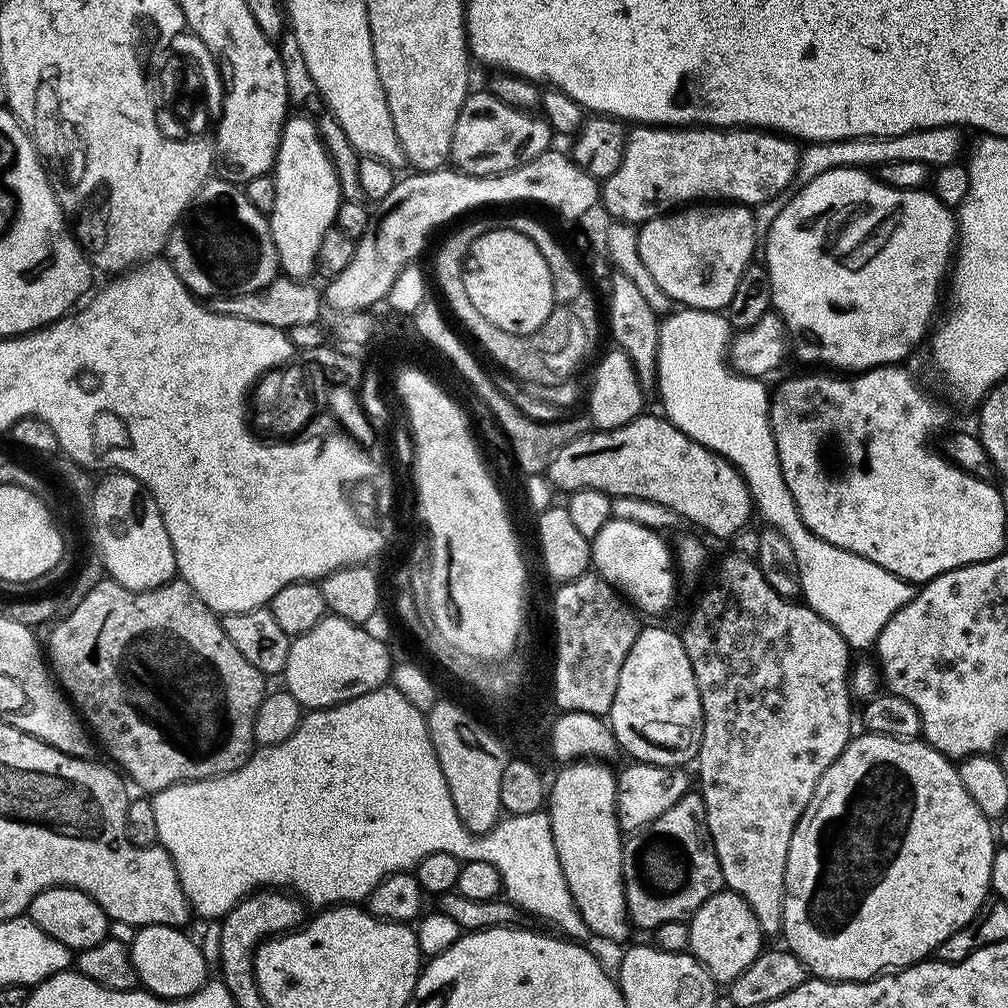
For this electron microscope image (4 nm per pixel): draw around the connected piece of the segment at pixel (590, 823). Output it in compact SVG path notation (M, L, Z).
M592 758L565 763L556 781L553 784L551 781L546 796L546 811L554 834L554 846L558 850L558 862L562 862L562 874L566 878L566 886L570 886L570 898L574 898L574 906L578 906L578 914L582 914L582 922L586 922L593 937L624 940L628 936L630 921L622 874L622 829L616 817L617 773L611 772L607 766L607 763Z

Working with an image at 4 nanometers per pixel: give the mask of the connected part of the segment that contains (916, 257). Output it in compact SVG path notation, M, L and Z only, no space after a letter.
M839 168L826 170L826 174L818 174L818 178L799 185L783 201L778 218L774 218L772 225L766 229L766 236L768 236L768 241L765 244L763 241L762 244L762 256L764 252L762 260L770 274L772 308L784 320L784 327L788 329L790 344L794 349L794 356L796 352L798 359L812 364L808 366L823 366L828 370L841 368L841 373L855 374L866 372L870 368L899 365L923 340L925 343L934 324L932 315L936 312L936 303L939 300L941 303L942 293L945 291L946 281L949 279L950 269L954 263L954 253L958 248L958 220L953 209L946 207L938 197L932 195L931 191L918 188L914 190L891 188L871 171L863 168Z

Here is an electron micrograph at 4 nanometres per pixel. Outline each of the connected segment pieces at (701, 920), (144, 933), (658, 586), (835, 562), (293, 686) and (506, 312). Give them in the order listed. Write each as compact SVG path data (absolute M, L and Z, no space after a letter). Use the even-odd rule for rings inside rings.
M721 890L715 892L697 912L693 912L688 924L690 930L691 955L717 982L730 982L754 962L762 950L762 933L754 910L738 894Z
M151 924L133 935L130 945L132 965L143 991L163 1000L181 1000L200 991L210 979L204 952L180 928Z
M613 518L590 540L591 567L595 573L643 615L662 613L674 598L674 558L661 536L657 529Z
M774 486L768 494L760 494L754 504L759 515L761 512L768 519L765 521L771 527L777 528L790 542L790 546L794 546L794 558L798 562L798 570L800 571L800 590L803 603L813 608L822 618L826 618L826 622L830 622L830 626L834 626L834 630L838 630L838 634L842 634L842 638L848 641L849 649L871 649L882 630L882 626L886 626L886 622L890 622L890 618L894 618L894 614L898 610L902 610L902 606L906 606L906 602L912 600L913 585L909 584L907 580L890 574L890 570L886 570L858 554L847 552L822 538L818 538L802 522L802 518L798 514L798 506L788 488Z
M328 614L306 634L295 637L290 646L288 661L282 673L286 691L296 699L305 709L331 708L334 704L341 704L347 700L358 698L362 694L372 692L375 688L383 688L389 683L394 659L388 653L388 648L376 636L368 633L367 627L351 624L342 618Z
M512 226L496 228L493 232L484 232L473 239L464 265L464 281L466 282L466 294L470 302L474 302L474 310L478 310L478 314L482 314L494 326L510 334L529 336L531 332L538 330L538 326L542 326L542 322L546 322L546 318L554 307L550 269L545 258L530 238Z

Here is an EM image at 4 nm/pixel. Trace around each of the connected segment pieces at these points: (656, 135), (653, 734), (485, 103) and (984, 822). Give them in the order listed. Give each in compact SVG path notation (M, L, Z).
M636 126L628 132L618 170L614 170L614 174L603 181L602 208L604 204L613 221L639 226L693 202L731 202L759 206L767 200L783 197L793 187L800 153L797 141L781 133L759 128Z
M641 627L634 646L622 662L622 674L618 674L618 688L614 690L612 709L606 713L613 736L621 749L629 752L633 761L657 764L663 768L688 766L700 754L704 711L698 694L698 682L694 682L694 670L690 658L686 658L683 639L668 628Z
M487 90L473 91L464 99L464 105L458 114L450 160L455 171L464 172L467 176L497 176L514 170L549 151L551 144L548 143L552 139L554 139L554 133L543 115L524 112L521 108L511 108L506 102L495 100Z
M873 732L863 735L849 740L846 750L842 750L826 774L822 774L798 826L794 826L790 850L786 854L782 940L788 951L805 964L809 973L821 980L871 980L889 970L909 968L911 964L929 959L936 948L954 934L954 930L962 930L962 926L978 914L985 900L989 899L992 887L992 863L998 851L994 824L982 814L982 810L978 810L978 806L974 806L974 798L966 794L959 767L949 757L925 744L923 739L899 740Z

